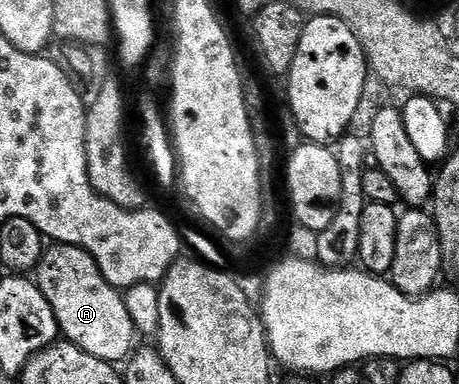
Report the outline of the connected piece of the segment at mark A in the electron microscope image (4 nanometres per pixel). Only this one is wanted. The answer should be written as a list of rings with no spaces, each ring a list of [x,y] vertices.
[[[51,244],[42,254],[36,284],[44,299],[48,299],[65,340],[88,351],[88,355],[111,363],[125,362],[131,356],[136,340],[132,315],[128,315],[128,307],[124,307],[122,293],[104,279],[96,259],[92,259],[88,251],[75,245]]]

